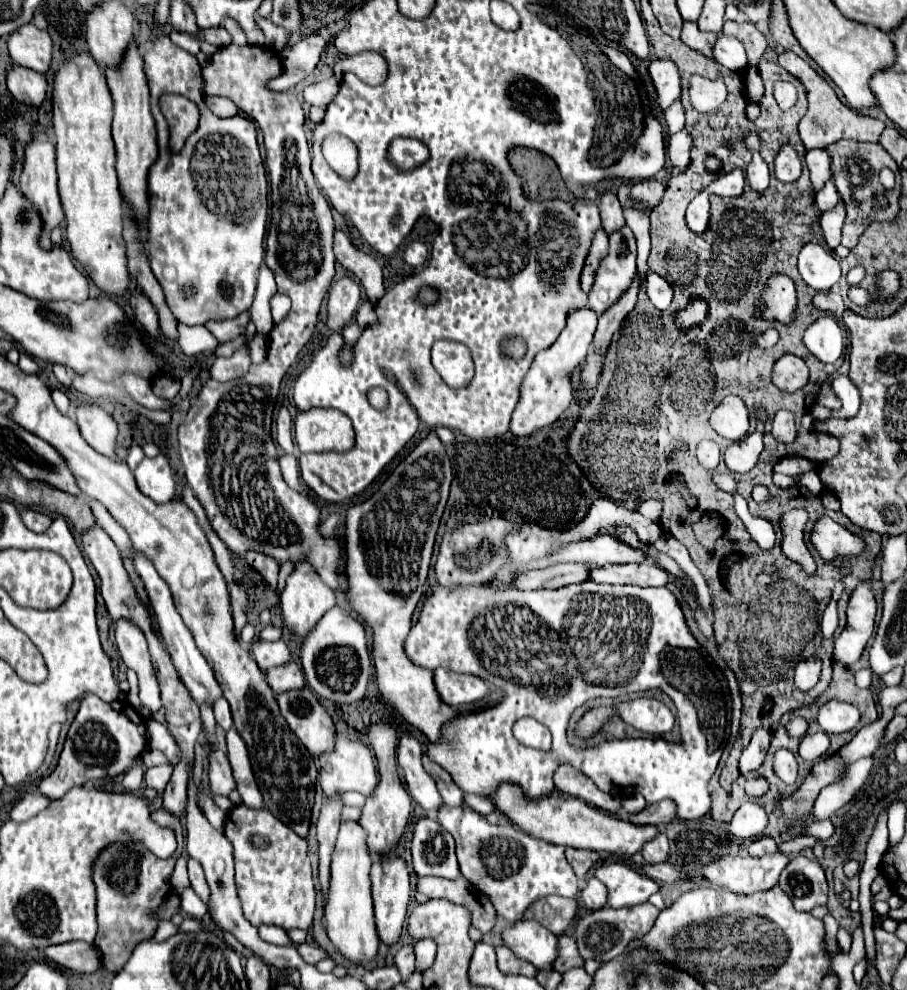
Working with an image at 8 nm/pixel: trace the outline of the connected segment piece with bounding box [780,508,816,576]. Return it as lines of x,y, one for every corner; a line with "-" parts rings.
796,508
782,514
782,552
784,556
788,556
792,562
800,564
804,572
808,572
810,576
816,572
816,562
812,558
812,554
808,552
806,544
804,544
804,529
808,521
808,513
805,509

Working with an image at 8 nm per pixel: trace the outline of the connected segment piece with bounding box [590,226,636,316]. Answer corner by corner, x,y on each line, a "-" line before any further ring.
628,226
624,230
610,234
610,252
602,260
592,292
590,310
598,316
604,314
620,296
632,286
636,278
636,242

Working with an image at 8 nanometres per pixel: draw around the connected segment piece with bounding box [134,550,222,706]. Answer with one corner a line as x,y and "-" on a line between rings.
134,550
134,568
136,568
136,574
140,576
142,584
144,584
144,590
148,594
148,600
150,600
150,608
156,616
156,622
158,622
158,630
162,634
162,640
164,644
168,644
168,654
174,662
174,668
180,676
180,680
184,682
184,686
188,688
190,696
198,702
198,704
208,704
208,706
214,706
214,702
218,698
222,698
222,690
220,690
220,684
216,682
214,678
214,672
212,668
208,666
208,662
204,660
204,656
200,654
200,650
196,650
196,644
192,642
192,634
188,634
188,628
184,626
174,602
172,602
172,594
168,590
168,584
160,578
160,574
156,572
154,564
138,550

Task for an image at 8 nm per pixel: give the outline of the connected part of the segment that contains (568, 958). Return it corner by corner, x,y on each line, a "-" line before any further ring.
560,936
560,960
554,962
554,970
556,972
566,972
574,966
582,966
584,960
580,958
578,950
576,950
576,940
572,936

